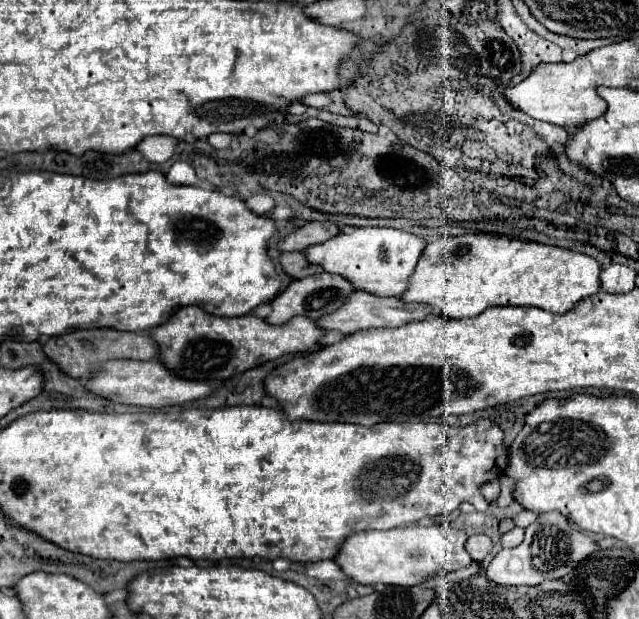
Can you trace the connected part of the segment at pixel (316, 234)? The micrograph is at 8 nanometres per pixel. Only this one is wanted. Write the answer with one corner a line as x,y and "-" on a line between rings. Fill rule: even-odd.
308,222
302,228
296,228
290,236
286,236
278,248
284,252
292,252
292,250
306,250
314,244
322,244
334,236
340,234
340,228
336,224
330,222

